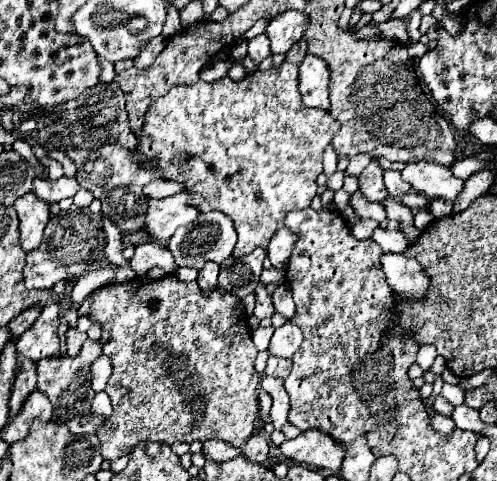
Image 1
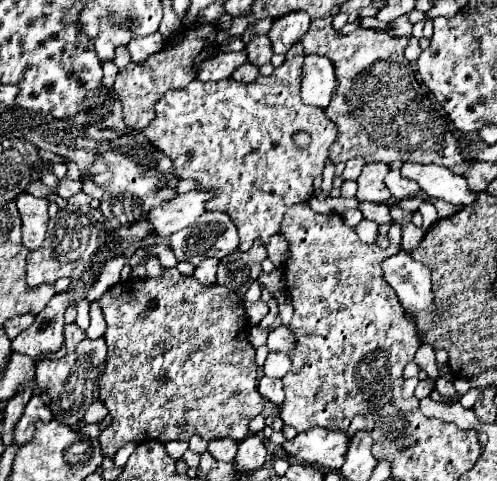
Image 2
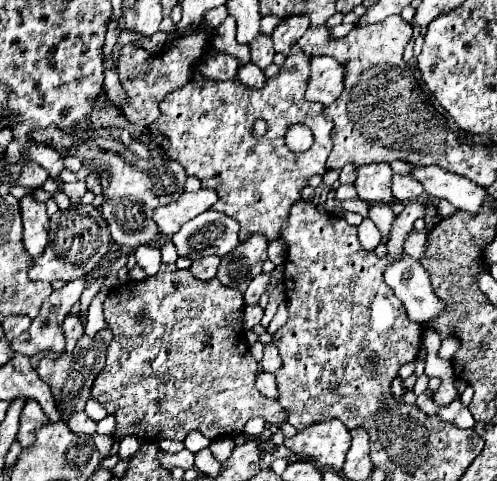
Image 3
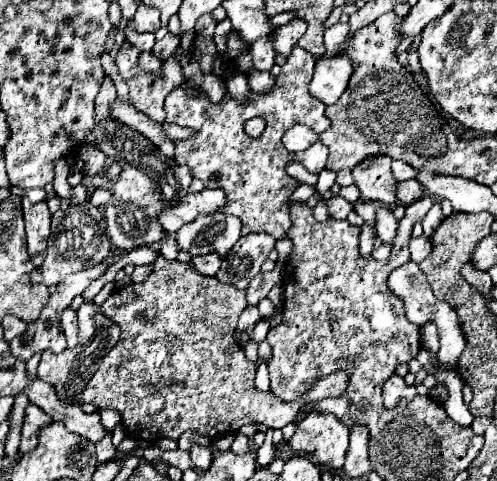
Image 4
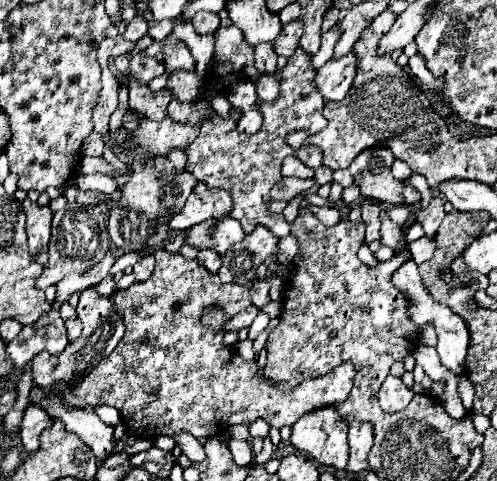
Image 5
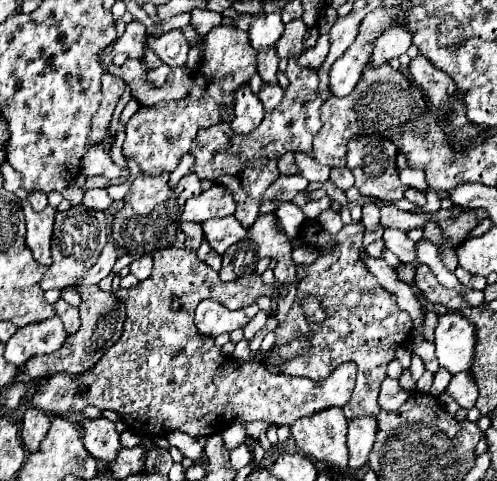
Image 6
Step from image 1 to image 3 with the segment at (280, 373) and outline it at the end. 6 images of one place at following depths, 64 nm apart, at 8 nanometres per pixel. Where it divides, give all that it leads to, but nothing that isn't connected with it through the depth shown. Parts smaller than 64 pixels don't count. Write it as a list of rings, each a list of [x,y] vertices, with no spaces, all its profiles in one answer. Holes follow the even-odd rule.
[[[266,344],[266,348],[264,348],[264,360],[262,360],[262,370],[270,372],[270,374],[276,374],[280,368],[282,368],[282,360],[280,360],[278,348],[272,346],[272,344]]]

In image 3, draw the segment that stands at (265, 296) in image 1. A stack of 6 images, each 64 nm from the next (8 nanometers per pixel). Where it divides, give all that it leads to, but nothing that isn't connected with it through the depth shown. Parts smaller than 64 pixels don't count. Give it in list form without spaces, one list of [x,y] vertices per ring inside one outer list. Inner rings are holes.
[[[258,304],[246,306],[246,308],[244,308],[244,328],[250,330],[252,326],[256,326],[256,324],[262,320],[262,316],[264,316],[264,310],[262,310]]]

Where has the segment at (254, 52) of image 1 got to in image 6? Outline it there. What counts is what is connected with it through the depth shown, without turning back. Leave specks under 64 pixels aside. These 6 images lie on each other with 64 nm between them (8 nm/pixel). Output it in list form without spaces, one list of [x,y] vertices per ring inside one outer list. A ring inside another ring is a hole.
[[[262,48],[256,56],[258,60],[258,74],[262,76],[264,82],[278,84],[276,74],[278,74],[278,54],[274,48]]]

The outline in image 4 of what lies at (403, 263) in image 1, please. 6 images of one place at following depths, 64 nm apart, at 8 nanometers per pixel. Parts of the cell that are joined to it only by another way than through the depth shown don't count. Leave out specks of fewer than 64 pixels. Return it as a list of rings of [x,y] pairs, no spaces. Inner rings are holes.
[[[406,262],[400,268],[392,270],[388,274],[388,288],[404,302],[406,308],[406,316],[410,322],[434,322],[438,326],[438,334],[440,334],[440,350],[438,350],[438,358],[444,364],[454,366],[456,360],[460,358],[460,352],[464,350],[464,332],[460,332],[460,324],[456,318],[456,312],[452,312],[452,308],[448,304],[444,304],[442,300],[438,300],[432,294],[432,288],[424,276],[424,272],[420,270],[420,266],[416,262]]]

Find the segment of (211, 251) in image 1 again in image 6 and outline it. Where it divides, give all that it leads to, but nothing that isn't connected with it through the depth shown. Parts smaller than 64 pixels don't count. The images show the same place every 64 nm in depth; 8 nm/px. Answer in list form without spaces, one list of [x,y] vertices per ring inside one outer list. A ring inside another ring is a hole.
[[[226,216],[220,220],[206,220],[202,224],[202,232],[206,242],[218,254],[224,254],[228,246],[240,242],[246,236],[246,228],[234,216]]]

